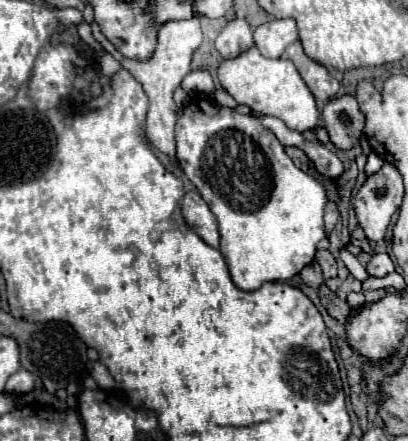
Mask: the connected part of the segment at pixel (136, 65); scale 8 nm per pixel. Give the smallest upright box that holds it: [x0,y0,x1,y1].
[92,16,202,166]

